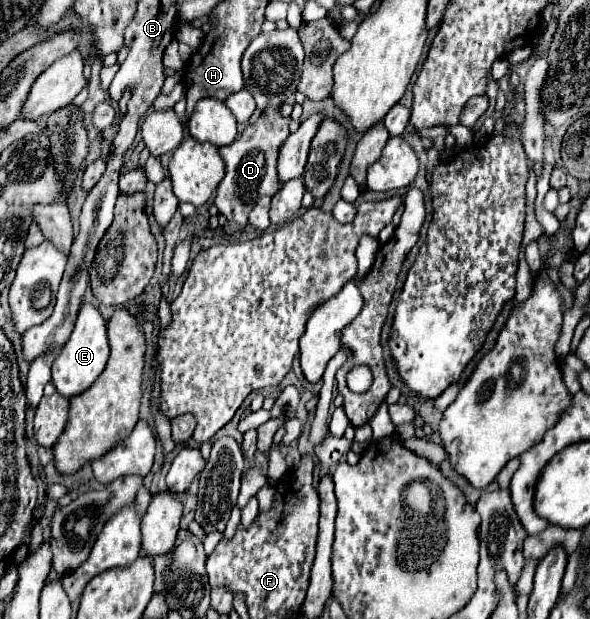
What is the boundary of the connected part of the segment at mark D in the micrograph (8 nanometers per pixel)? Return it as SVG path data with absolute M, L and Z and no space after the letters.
M268 107L266 111L262 111L260 119L254 125L248 125L234 143L220 147L220 155L226 163L226 175L216 189L214 205L226 217L226 225L222 227L224 233L242 231L248 223L248 215L254 209L254 205L264 195L272 197L278 193L280 183L276 183L276 157L282 143L290 135L288 125L290 117L282 117L280 107Z

